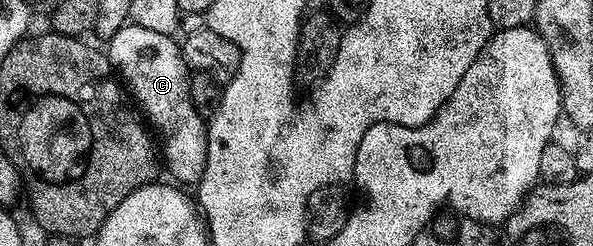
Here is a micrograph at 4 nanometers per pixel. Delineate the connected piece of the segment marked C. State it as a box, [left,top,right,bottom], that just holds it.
[105,21,207,185]

